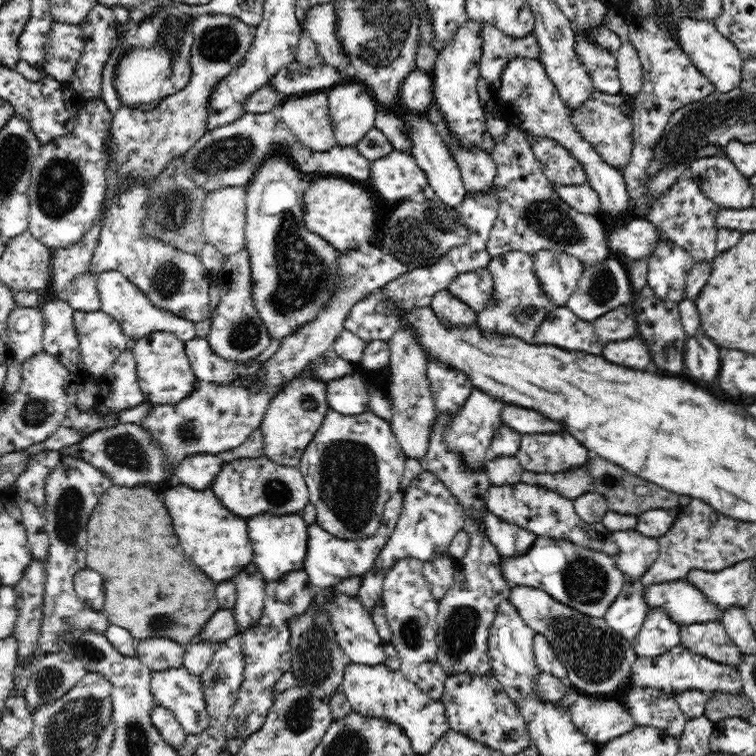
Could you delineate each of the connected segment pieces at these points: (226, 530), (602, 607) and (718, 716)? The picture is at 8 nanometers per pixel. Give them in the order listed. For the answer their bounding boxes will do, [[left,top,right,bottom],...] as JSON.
[[164,483,253,582],[502,537,626,618],[704,691,754,722]]

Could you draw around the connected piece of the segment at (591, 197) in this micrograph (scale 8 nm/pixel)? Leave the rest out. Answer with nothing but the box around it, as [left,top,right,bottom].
[554,183,601,216]

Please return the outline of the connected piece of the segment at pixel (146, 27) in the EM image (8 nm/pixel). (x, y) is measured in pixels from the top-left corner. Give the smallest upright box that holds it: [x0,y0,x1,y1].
[113,4,193,110]

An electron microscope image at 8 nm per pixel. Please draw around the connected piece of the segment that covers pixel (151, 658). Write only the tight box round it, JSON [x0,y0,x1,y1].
[135,637,184,672]

